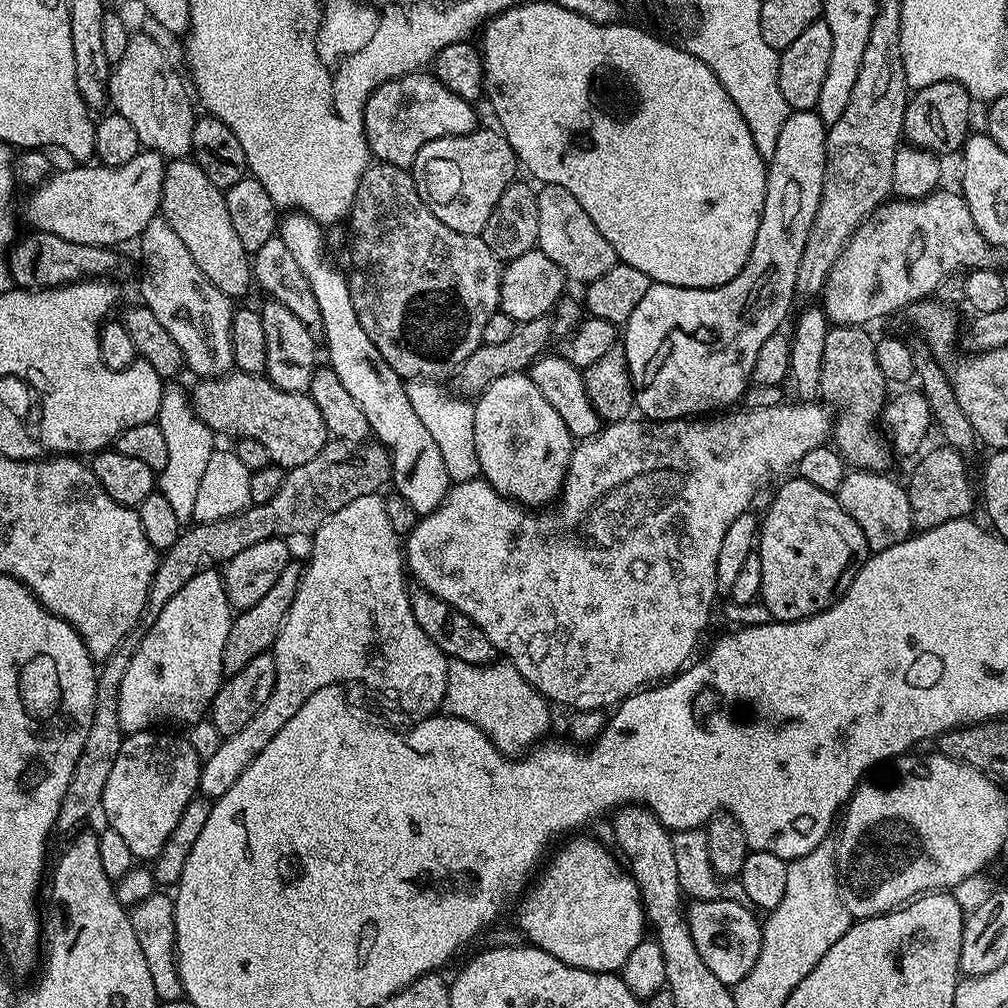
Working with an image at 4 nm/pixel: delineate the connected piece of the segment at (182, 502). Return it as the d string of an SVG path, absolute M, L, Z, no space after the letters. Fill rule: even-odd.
M176 382L165 383L158 423L166 437L166 470L159 473L158 490L166 498L166 502L170 502L176 517L181 522L188 522L192 520L198 486L201 485L202 476L214 449L214 433L197 418L189 393L183 392Z

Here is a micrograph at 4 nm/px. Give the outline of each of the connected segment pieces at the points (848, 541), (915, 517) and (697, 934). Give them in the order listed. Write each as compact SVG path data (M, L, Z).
M799 478L788 480L776 492L768 513L763 513L758 537L758 565L761 568L761 586L759 599L764 600L764 608L776 622L805 620L825 612L835 604L854 582L858 570L869 558L868 543L858 530L858 522L842 510L833 493L818 490L811 482Z
M949 446L941 447L933 452L925 451L919 457L921 460L917 462L912 477L906 480L912 523L920 530L971 517L972 507L978 504L977 497L976 500L972 497L972 484L968 481L968 468L964 465L965 453Z
M727 898L697 900L687 905L690 938L694 938L694 946L698 946L702 962L710 966L710 974L714 974L718 982L735 986L742 982L742 978L746 978L746 974L750 974L750 970L754 970L754 962L758 962L764 933L761 921L756 921L755 914L757 915L747 903L739 904L738 901Z

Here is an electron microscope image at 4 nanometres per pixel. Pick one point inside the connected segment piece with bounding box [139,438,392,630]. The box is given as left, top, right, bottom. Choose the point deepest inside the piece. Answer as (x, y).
(343, 470)

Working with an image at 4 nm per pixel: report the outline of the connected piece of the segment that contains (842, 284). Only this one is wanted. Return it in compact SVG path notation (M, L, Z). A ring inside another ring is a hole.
M944 191L920 200L889 199L856 227L838 254L822 293L823 310L833 325L871 325L871 320L931 297L955 272L993 263L994 248L979 232L963 195Z

